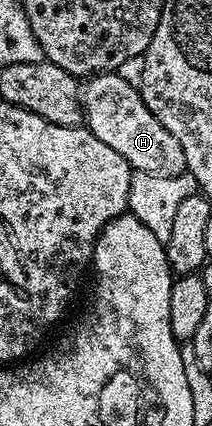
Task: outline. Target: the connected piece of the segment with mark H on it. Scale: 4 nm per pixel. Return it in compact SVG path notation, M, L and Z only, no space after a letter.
M103 73L91 75L85 80L80 91L82 113L85 126L104 145L112 145L124 161L134 171L143 171L164 177L176 177L186 171L184 149L180 149L180 141L156 121L156 117L144 105L142 92L122 76L122 73Z

